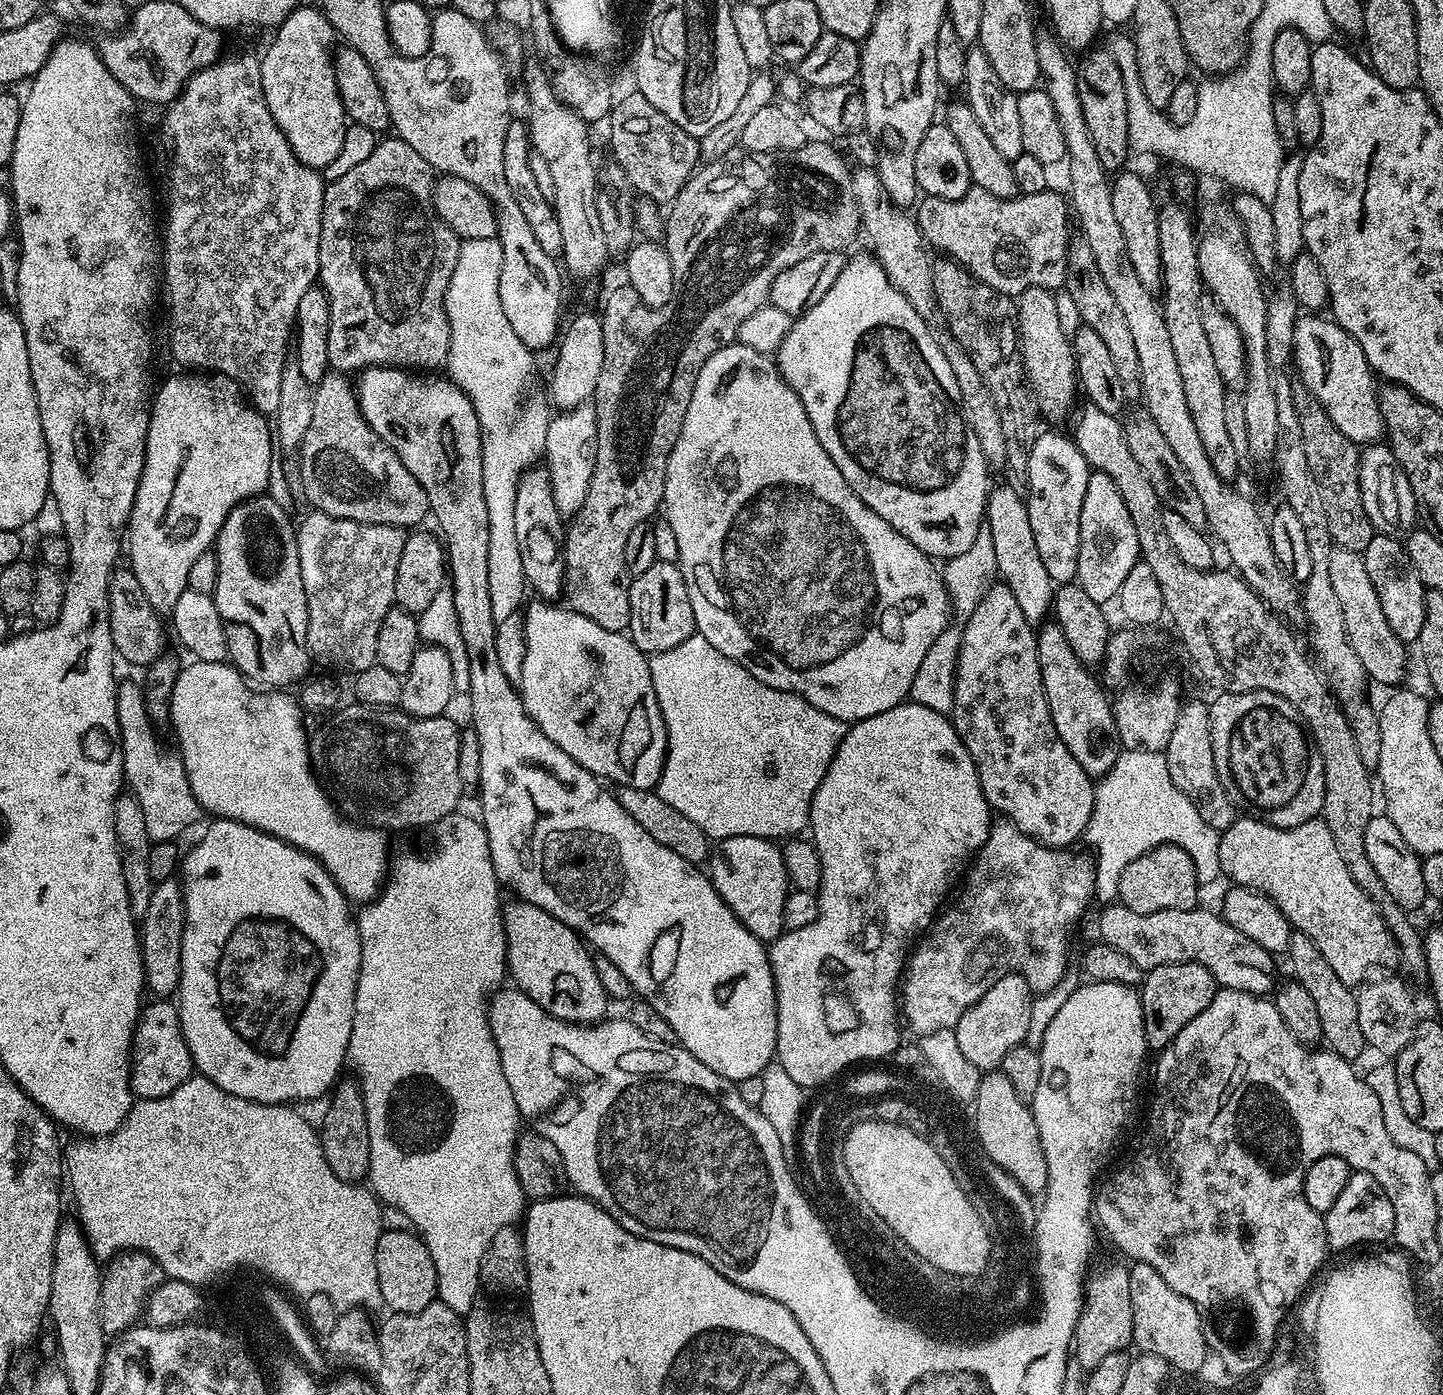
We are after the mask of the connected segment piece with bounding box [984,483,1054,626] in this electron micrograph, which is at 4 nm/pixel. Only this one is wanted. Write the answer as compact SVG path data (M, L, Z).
M1011 483L1000 484L988 494L988 504L984 507L986 526L990 530L990 539L994 542L994 558L999 579L1014 594L1026 622L1039 626L1049 619L1053 611L1054 585L1046 565L1038 554L1034 543L1034 530L1030 527L1030 514L1025 497L1011 488Z

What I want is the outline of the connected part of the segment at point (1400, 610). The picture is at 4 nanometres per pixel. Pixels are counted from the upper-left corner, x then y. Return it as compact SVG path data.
M1376 534L1362 555L1366 562L1366 574L1370 574L1370 582L1374 582L1374 590L1378 594L1378 602L1382 602L1382 614L1386 614L1390 630L1394 630L1394 634L1398 634L1398 638L1405 642L1419 641L1422 618L1426 618L1426 589L1410 562L1405 545L1397 537Z

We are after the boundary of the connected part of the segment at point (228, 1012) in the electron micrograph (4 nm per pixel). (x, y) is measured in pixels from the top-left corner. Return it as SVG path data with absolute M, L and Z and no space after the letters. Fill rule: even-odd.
M216 818L211 822L213 824L205 830L204 837L182 856L184 933L178 1007L182 1034L186 1038L186 1046L190 1046L195 1071L222 1086L226 1094L234 1094L250 1102L291 1105L296 1102L292 1100L316 1100L323 1092L324 1095L331 1093L341 1079L340 1067L345 1067L348 1058L350 1030L354 1026L354 994L358 990L362 962L362 942L356 916L348 909L350 901L344 891L309 852L298 850L254 826L246 826L241 820Z

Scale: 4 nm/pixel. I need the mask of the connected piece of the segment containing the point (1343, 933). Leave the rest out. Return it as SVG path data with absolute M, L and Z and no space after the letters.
M1241 815L1225 832L1220 833L1218 862L1221 873L1229 876L1233 885L1252 888L1269 896L1278 910L1286 914L1293 929L1306 934L1306 938L1322 950L1322 958L1330 962L1334 974L1338 974L1344 984L1363 985L1369 979L1368 971L1375 964L1388 964L1397 959L1395 938L1390 934L1376 903L1360 889L1358 882L1354 882L1350 870L1346 870L1346 862L1342 862L1342 854L1338 854L1338 846L1323 818L1302 822L1302 826L1279 828L1254 816Z

